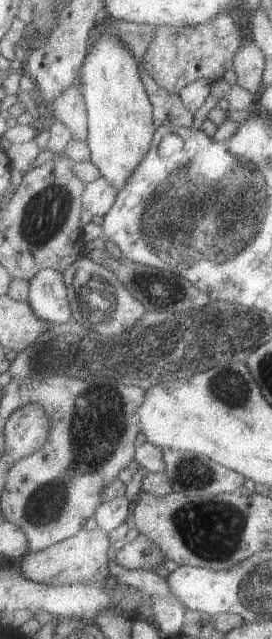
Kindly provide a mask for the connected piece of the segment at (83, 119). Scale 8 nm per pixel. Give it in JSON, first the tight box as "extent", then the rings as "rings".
{"extent":[52,85,90,141],"rings":[[[73,85],[55,101],[52,111],[73,133],[72,140],[90,141],[90,111],[82,87]]]}

